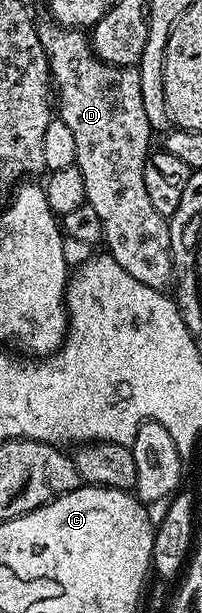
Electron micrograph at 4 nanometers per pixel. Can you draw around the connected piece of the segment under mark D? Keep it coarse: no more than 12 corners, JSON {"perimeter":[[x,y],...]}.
{"perimeter":[[83,29],[40,30],[106,252],[174,282],[169,219],[146,196],[154,131],[140,71]]}

